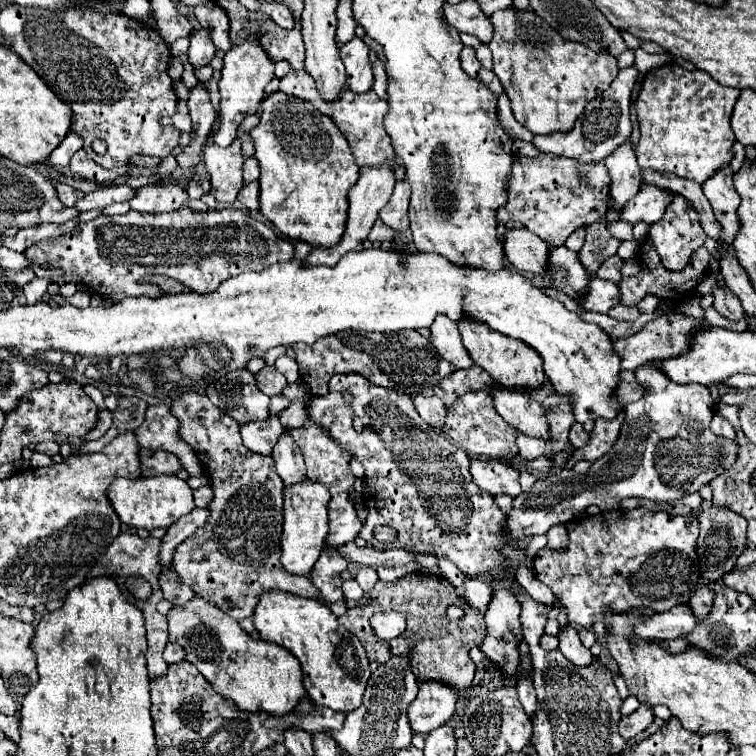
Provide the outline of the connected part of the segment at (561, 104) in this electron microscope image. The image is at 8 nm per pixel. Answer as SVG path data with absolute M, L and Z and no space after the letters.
M512 6L490 16L494 26L492 72L500 78L506 96L512 102L514 118L532 134L568 132L584 106L598 94L608 90L618 76L616 58L602 52L592 52L580 42L562 40L534 12L516 12Z

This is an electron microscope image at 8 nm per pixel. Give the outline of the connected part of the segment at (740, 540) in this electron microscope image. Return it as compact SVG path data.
M704 508L698 514L698 522L700 522L698 570L702 574L702 580L716 582L736 566L738 556L748 548L746 518L734 514L732 510L726 510L726 508Z

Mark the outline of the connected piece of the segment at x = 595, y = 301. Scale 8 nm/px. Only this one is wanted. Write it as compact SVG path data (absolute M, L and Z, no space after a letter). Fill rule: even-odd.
M592 278L586 298L582 298L582 302L578 302L578 304L586 312L608 312L612 306L620 304L618 286L602 280L602 278Z

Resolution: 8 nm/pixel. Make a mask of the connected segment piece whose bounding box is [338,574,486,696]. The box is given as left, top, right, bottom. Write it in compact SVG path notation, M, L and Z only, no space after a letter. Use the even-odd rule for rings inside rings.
M408 574L396 582L378 580L372 590L366 592L370 604L354 610L350 608L344 616L340 616L340 624L350 630L366 648L370 660L384 664L392 654L412 654L412 670L418 680L436 680L456 690L458 696L466 694L474 680L476 666L470 660L468 652L474 646L480 646L486 634L484 614L476 608L468 606L454 590L454 586L436 574ZM446 606L460 606L464 610L464 618L460 622L450 622L446 618ZM376 612L402 612L406 614L406 630L398 640L378 640L370 628L370 616Z

